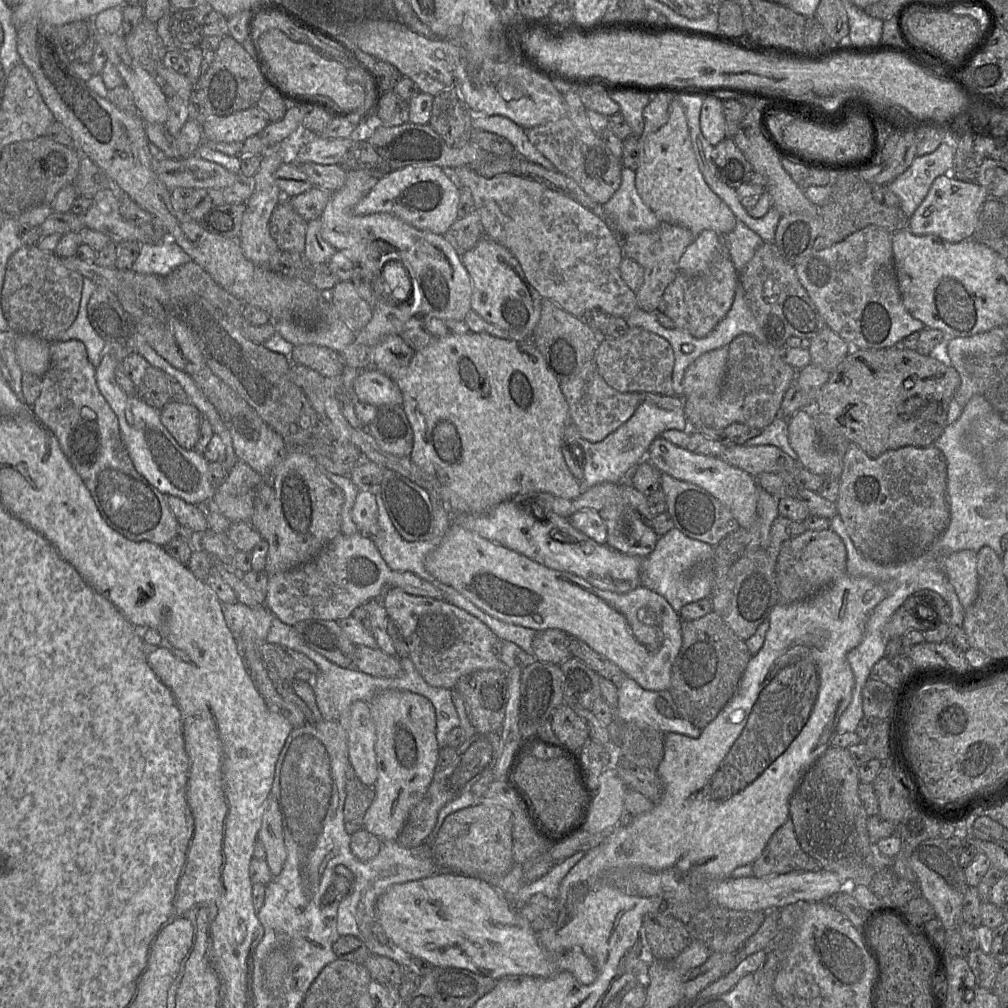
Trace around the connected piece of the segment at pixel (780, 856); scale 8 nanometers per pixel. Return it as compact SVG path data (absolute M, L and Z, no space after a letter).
M790 817L773 833L760 856L752 863L753 876L758 878L820 869L820 864L799 845Z

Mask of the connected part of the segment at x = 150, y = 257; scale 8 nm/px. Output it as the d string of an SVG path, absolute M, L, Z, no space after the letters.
M172 240L141 244L139 256L131 270L139 274L165 277L177 267L192 261L191 257Z

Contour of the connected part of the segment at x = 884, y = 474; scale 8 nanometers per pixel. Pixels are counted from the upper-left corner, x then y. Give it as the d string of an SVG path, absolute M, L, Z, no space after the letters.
M850 443L839 480L838 513L855 547L871 561L890 565L915 560L929 551L949 526L947 464L933 445L904 446L871 458Z

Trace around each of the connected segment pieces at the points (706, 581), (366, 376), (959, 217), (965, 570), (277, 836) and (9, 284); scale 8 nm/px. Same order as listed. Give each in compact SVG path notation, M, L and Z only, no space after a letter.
M674 527L657 540L652 553L642 560L640 584L663 596L679 614L688 603L711 597L714 592L713 579L710 577L694 578L693 567L702 559L713 555L714 546L689 538Z
M374 368L360 370L355 378L353 389L359 401L376 408L386 404L401 406L403 402L399 387Z
M952 175L939 176L910 218L909 230L919 236L935 235L950 243L971 239L976 230L980 210L989 197L986 189L978 183L967 183Z
M972 550L954 552L938 560L938 566L946 574L964 608L964 617L965 609L967 609L976 600L978 594L977 562L977 552Z
M269 795L264 802L261 828L258 832L265 847L268 868L273 876L278 876L286 862L286 847L283 837L282 817L276 799Z
M23 245L8 260L1 292L1 306L9 327L16 335L34 335L48 342L58 341L58 336L73 324L78 315L83 279L82 274L66 267L55 253Z

